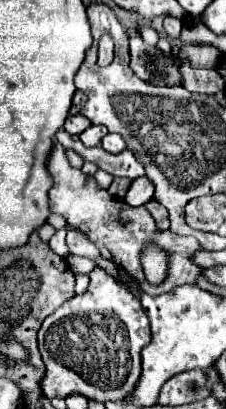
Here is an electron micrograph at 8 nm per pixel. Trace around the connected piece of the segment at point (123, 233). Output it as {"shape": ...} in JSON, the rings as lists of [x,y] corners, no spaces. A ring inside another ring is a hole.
{"shape":[[[58,142],[54,144],[54,150],[48,158],[48,170],[54,178],[54,186],[50,190],[50,210],[54,214],[64,216],[70,226],[76,226],[78,230],[86,232],[104,258],[112,260],[118,266],[122,264],[124,270],[128,270],[130,274],[134,274],[138,278],[138,282],[146,294],[158,296],[158,294],[170,292],[174,286],[192,284],[196,280],[196,274],[200,272],[200,268],[194,266],[188,258],[192,252],[196,252],[200,248],[196,238],[186,238],[186,236],[178,236],[170,230],[160,230],[144,206],[132,208],[126,202],[112,198],[106,190],[96,188],[94,178],[88,178],[80,170],[70,166],[64,148]],[[145,244],[154,244],[154,246],[166,250],[166,254],[168,254],[170,272],[164,278],[164,282],[160,282],[160,284],[150,284],[144,276],[140,256]]]}

